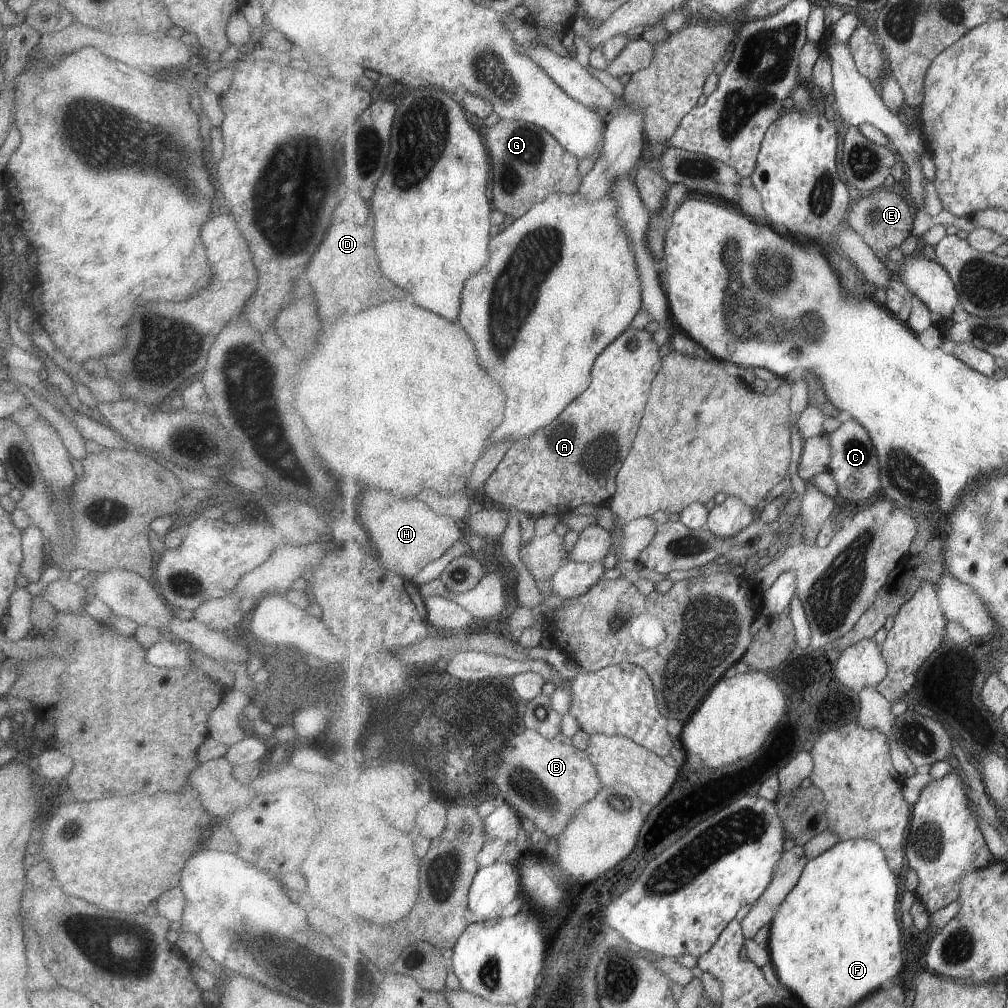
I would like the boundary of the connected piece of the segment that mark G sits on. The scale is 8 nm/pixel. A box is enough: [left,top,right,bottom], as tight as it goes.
[486,119,582,218]

